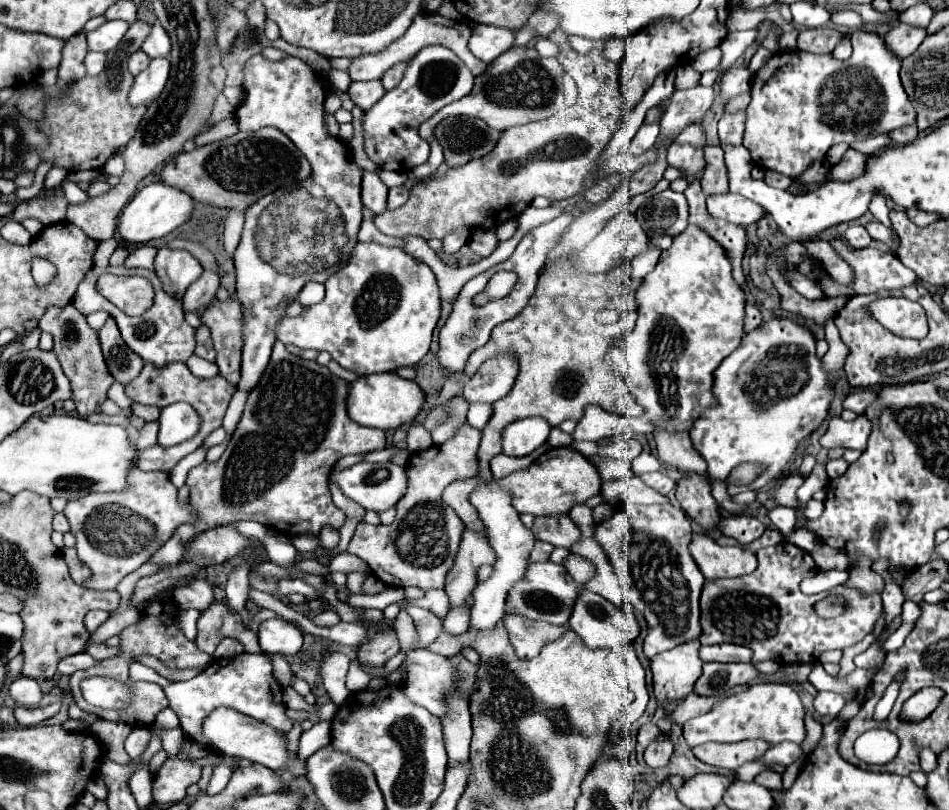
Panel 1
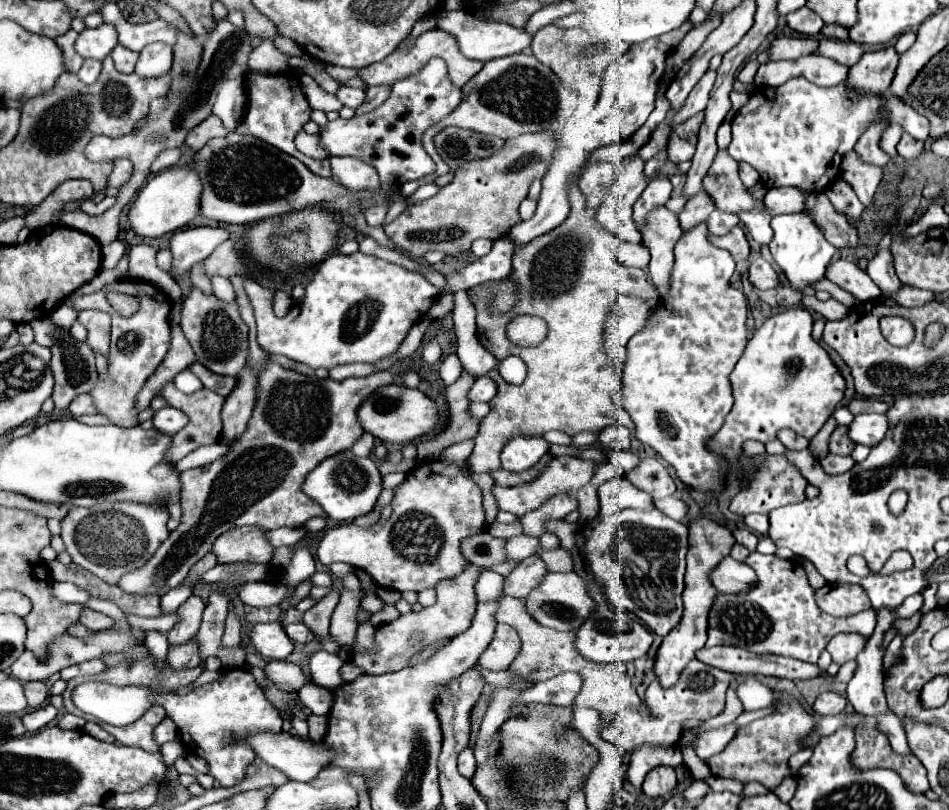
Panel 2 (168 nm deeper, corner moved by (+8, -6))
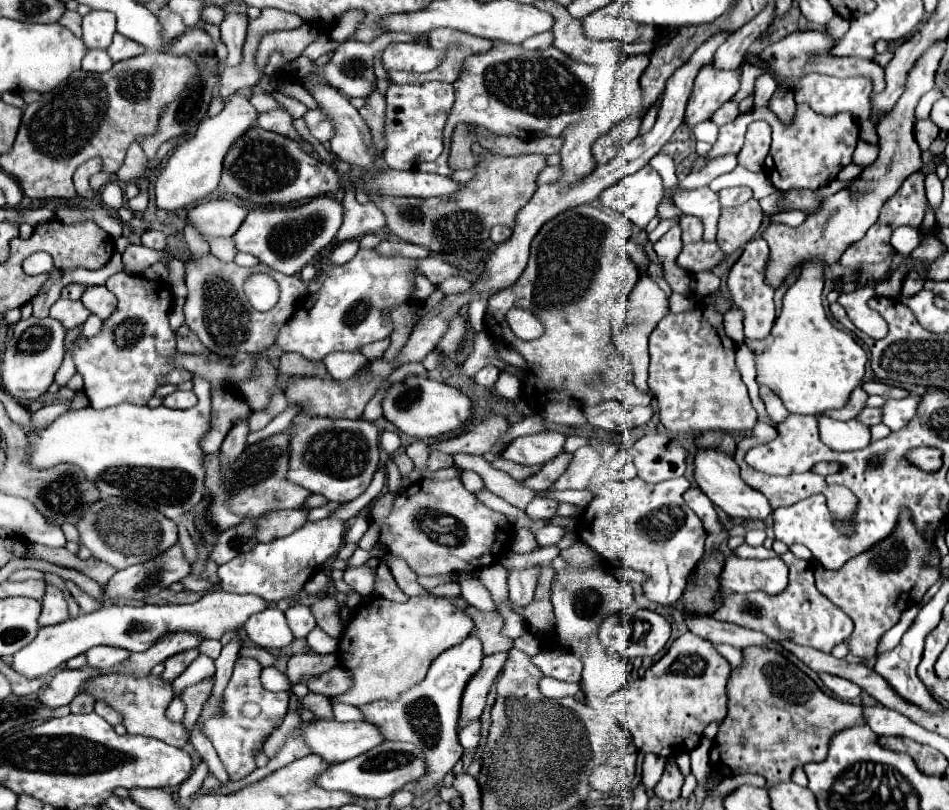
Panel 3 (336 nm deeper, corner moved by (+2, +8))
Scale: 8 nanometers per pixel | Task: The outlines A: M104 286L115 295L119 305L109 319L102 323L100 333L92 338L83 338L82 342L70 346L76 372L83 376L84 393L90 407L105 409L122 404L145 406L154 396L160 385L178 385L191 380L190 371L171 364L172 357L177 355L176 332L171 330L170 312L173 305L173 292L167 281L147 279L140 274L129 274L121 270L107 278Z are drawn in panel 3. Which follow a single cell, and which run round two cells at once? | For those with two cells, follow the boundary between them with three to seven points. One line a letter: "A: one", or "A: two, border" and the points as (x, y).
A: one

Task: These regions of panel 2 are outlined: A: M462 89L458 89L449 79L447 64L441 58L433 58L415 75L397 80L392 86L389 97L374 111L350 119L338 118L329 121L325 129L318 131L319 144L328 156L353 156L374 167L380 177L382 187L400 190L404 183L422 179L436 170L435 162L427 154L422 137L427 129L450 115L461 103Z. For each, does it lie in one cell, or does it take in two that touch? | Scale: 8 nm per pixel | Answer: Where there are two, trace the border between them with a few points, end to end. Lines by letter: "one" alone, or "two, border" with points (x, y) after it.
A: one

